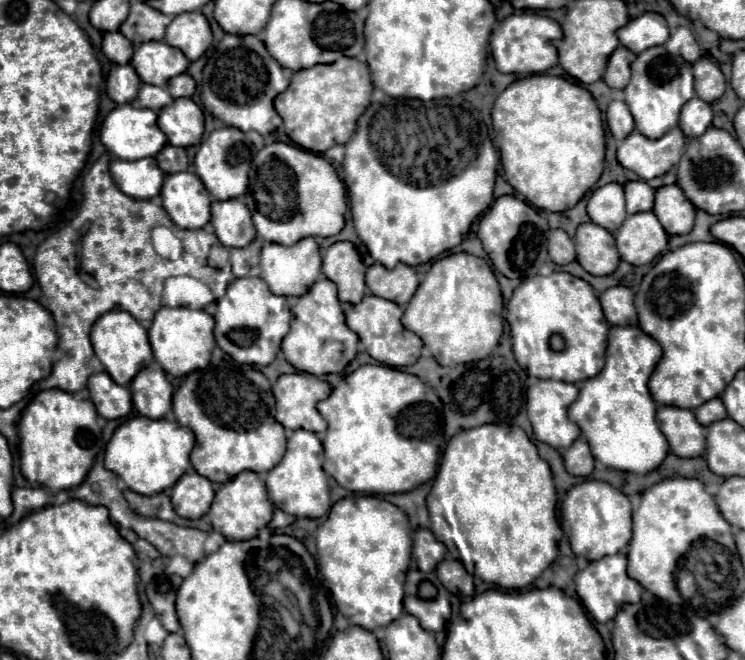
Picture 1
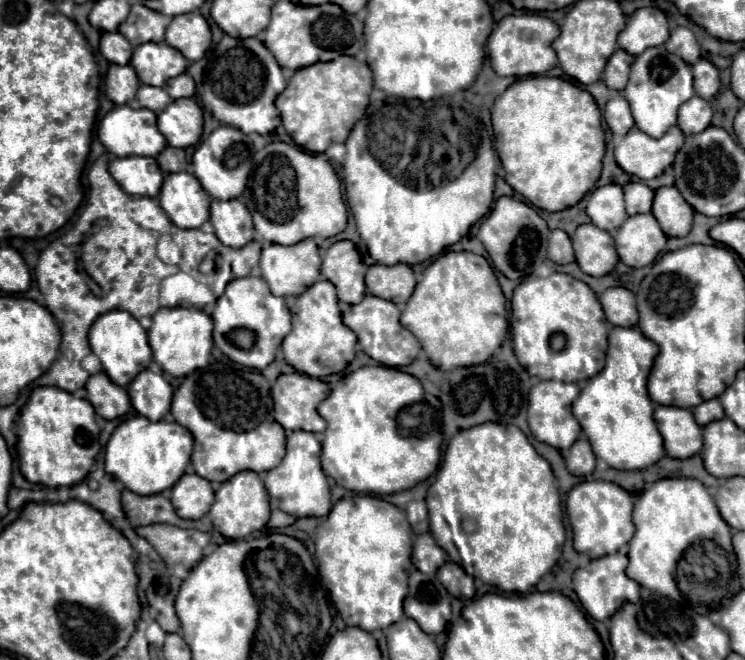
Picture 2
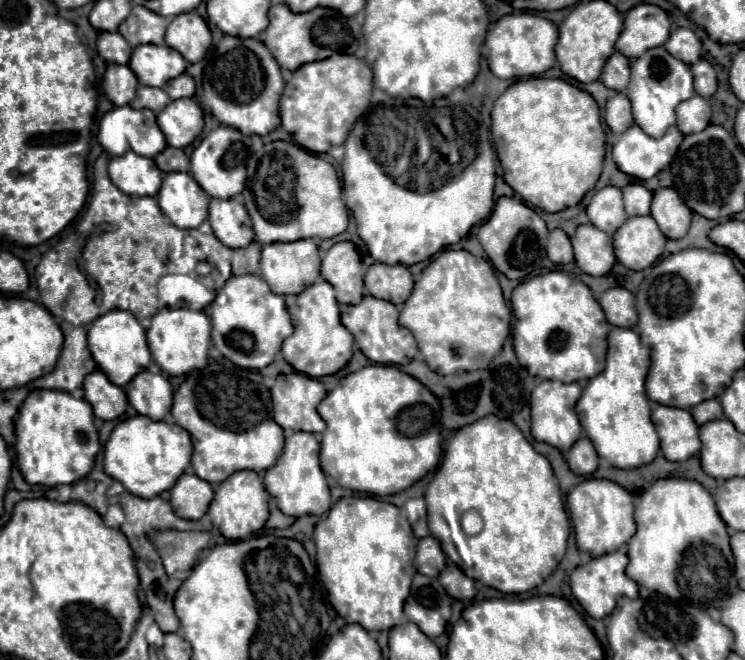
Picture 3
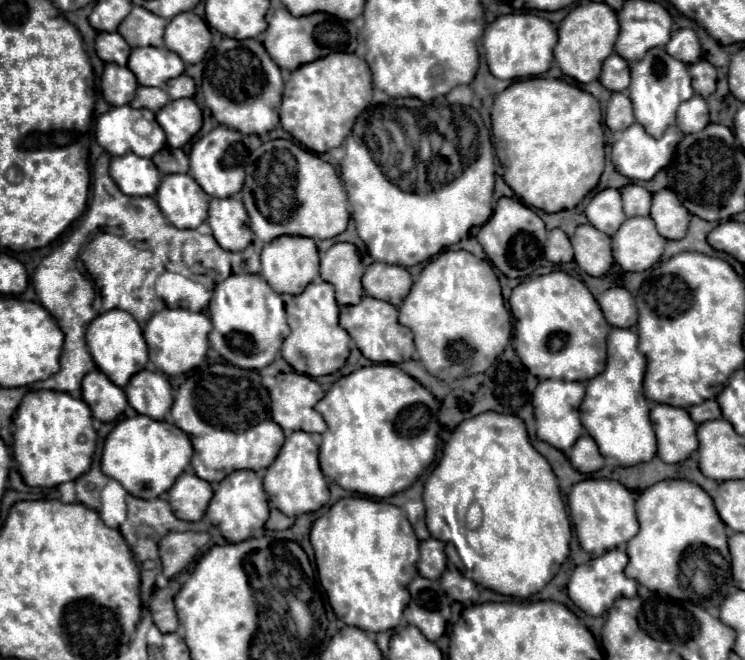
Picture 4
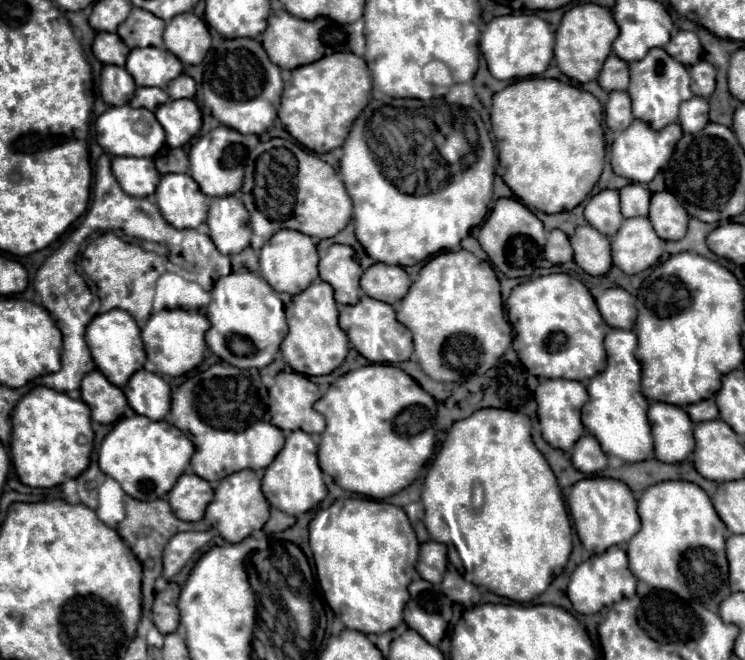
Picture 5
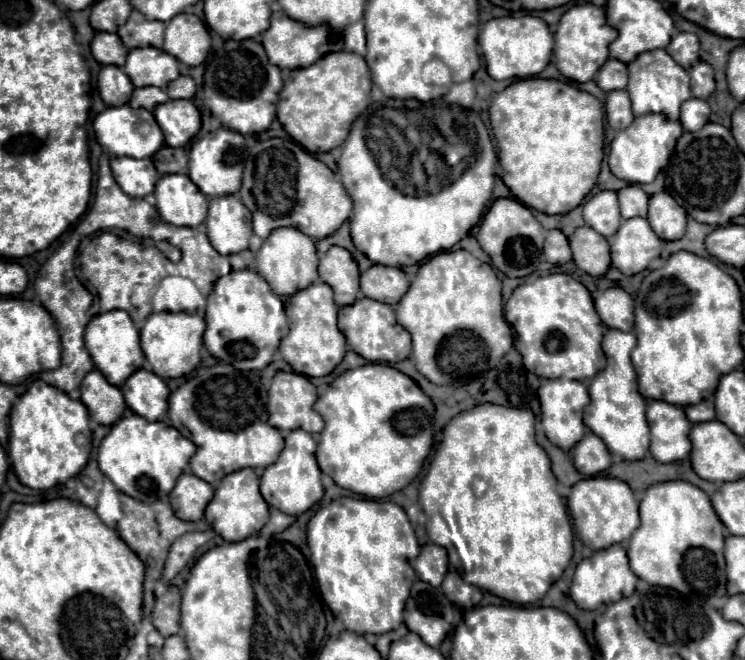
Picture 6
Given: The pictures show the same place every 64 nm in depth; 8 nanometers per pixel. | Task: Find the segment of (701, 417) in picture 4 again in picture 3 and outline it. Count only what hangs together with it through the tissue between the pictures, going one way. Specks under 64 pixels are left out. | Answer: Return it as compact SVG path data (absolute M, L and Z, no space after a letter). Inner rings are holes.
M714 398L714 400L706 400L702 404L698 404L696 408L690 408L692 412L692 418L696 420L698 426L710 422L710 420L718 420L718 418L724 418L722 414L722 408L720 408L720 402Z

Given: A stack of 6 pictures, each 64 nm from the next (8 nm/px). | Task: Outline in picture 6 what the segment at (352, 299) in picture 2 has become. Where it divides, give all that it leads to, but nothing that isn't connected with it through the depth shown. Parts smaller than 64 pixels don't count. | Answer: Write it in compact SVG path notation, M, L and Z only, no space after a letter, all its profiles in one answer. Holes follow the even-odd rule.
M332 246L322 256L318 264L318 274L320 274L320 280L334 290L334 302L338 306L354 304L356 298L360 296L358 264L348 250L340 246Z

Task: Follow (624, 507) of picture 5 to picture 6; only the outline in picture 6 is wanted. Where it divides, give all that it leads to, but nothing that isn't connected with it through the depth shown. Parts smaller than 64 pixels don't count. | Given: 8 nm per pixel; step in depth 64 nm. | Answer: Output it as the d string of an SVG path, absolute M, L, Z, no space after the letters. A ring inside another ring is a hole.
M594 476L576 482L568 496L568 512L572 516L580 540L592 550L608 548L612 544L620 544L622 540L628 540L640 524L638 500L634 498L634 492L626 482L608 476Z

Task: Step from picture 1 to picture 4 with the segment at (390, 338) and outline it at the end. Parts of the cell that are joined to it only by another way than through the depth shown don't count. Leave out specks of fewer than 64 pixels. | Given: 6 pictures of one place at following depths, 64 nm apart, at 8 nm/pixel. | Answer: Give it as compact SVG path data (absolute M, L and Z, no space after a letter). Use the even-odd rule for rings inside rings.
M364 296L356 306L340 306L340 326L350 334L358 350L372 362L400 364L414 356L412 332L398 322L398 310L384 300Z

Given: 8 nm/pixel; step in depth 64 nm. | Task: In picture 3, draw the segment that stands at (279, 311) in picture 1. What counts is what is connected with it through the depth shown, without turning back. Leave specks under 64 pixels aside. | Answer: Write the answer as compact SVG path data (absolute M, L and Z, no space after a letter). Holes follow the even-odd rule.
M252 274L232 276L224 288L216 290L216 298L210 304L212 342L232 364L250 370L262 370L272 364L284 338L292 334L290 316L284 306L284 298L272 294L268 284Z

